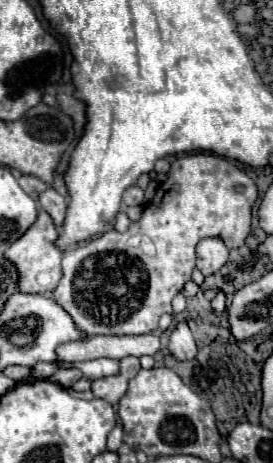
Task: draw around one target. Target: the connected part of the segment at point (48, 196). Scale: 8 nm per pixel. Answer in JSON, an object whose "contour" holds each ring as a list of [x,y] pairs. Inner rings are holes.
{"contour":[[[47,188],[45,192],[39,194],[39,204],[41,204],[41,208],[53,218],[53,224],[55,224],[57,228],[61,228],[61,224],[63,224],[63,220],[65,220],[67,200],[65,200],[61,194],[57,194],[53,188]]]}

